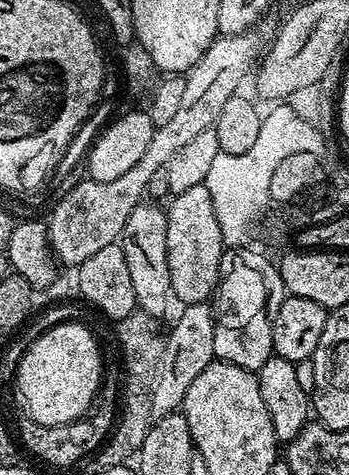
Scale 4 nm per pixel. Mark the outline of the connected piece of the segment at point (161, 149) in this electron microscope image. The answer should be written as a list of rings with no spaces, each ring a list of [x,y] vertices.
[[[252,27],[238,36],[215,36],[208,50],[204,50],[200,62],[196,62],[185,73],[184,94],[176,105],[172,119],[155,127],[152,142],[148,142],[148,147],[144,149],[136,166],[131,166],[113,182],[96,182],[83,178],[71,192],[63,194],[62,201],[51,210],[50,220],[45,221],[50,250],[59,265],[83,264],[88,258],[92,258],[92,254],[104,250],[104,246],[119,243],[124,222],[128,222],[128,214],[132,214],[132,210],[143,203],[152,177],[163,171],[186,143],[194,140],[203,130],[214,127],[216,118],[220,118],[220,109],[228,103],[228,98],[239,95],[241,88],[238,87],[245,80],[247,83],[264,46],[264,40],[262,44],[262,36],[258,31],[257,27]]]

